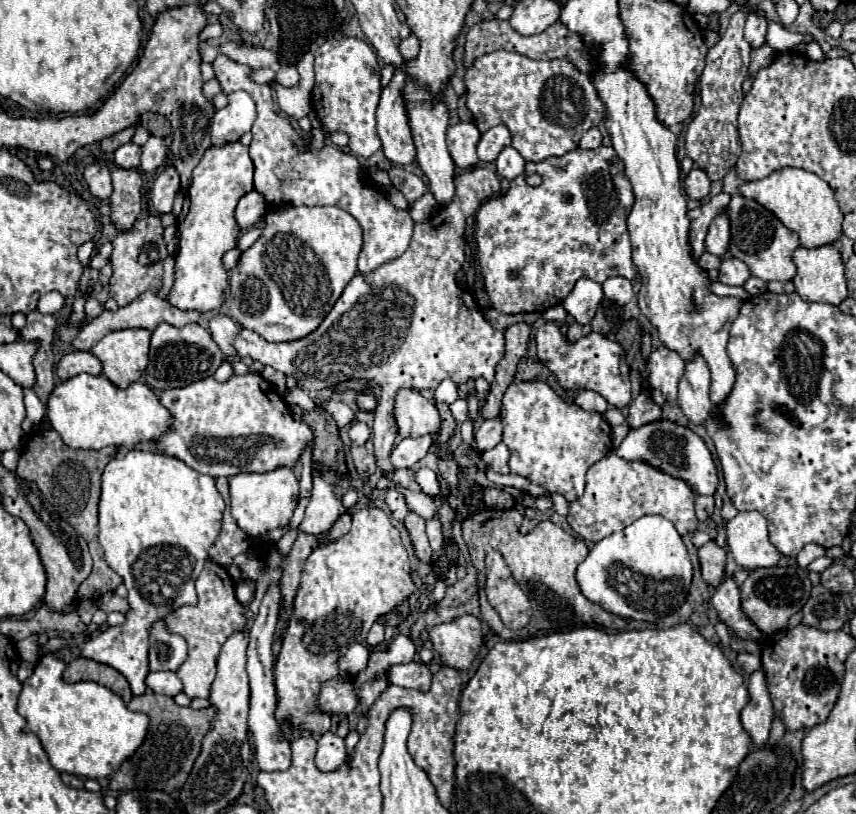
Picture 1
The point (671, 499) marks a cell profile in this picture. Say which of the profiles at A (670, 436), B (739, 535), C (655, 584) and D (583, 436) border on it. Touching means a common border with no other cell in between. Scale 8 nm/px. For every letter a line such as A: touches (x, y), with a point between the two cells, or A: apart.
A: touches (657, 468)
B: apart
C: touches (638, 518)
D: touches (586, 474)

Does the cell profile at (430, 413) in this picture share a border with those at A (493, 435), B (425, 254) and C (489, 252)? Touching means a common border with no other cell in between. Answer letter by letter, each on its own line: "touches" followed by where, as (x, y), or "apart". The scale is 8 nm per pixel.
A: apart
B: touches (394, 405)
C: apart

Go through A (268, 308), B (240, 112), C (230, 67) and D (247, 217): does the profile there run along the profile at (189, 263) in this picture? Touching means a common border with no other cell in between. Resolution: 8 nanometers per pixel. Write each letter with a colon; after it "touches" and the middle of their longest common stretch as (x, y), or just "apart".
A: touches (228, 281)
B: touches (225, 143)
C: touches (253, 167)
D: touches (235, 209)

